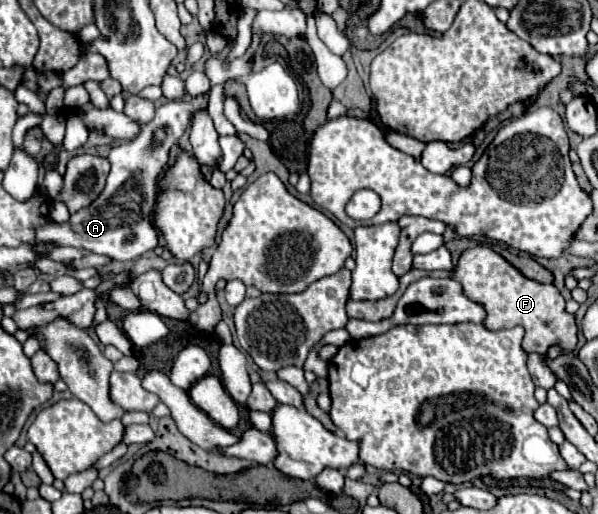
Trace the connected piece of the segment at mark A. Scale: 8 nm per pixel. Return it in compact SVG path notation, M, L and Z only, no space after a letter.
M207 97L191 99L189 103L169 101L161 105L151 123L141 127L141 133L117 147L111 149L109 161L111 171L103 193L85 209L71 215L69 223L57 225L49 223L37 229L37 241L83 247L93 253L107 255L115 261L131 261L143 253L157 247L157 227L153 223L155 203L159 197L159 179L165 175L169 149L177 143L179 135L185 131L193 111L205 109Z

